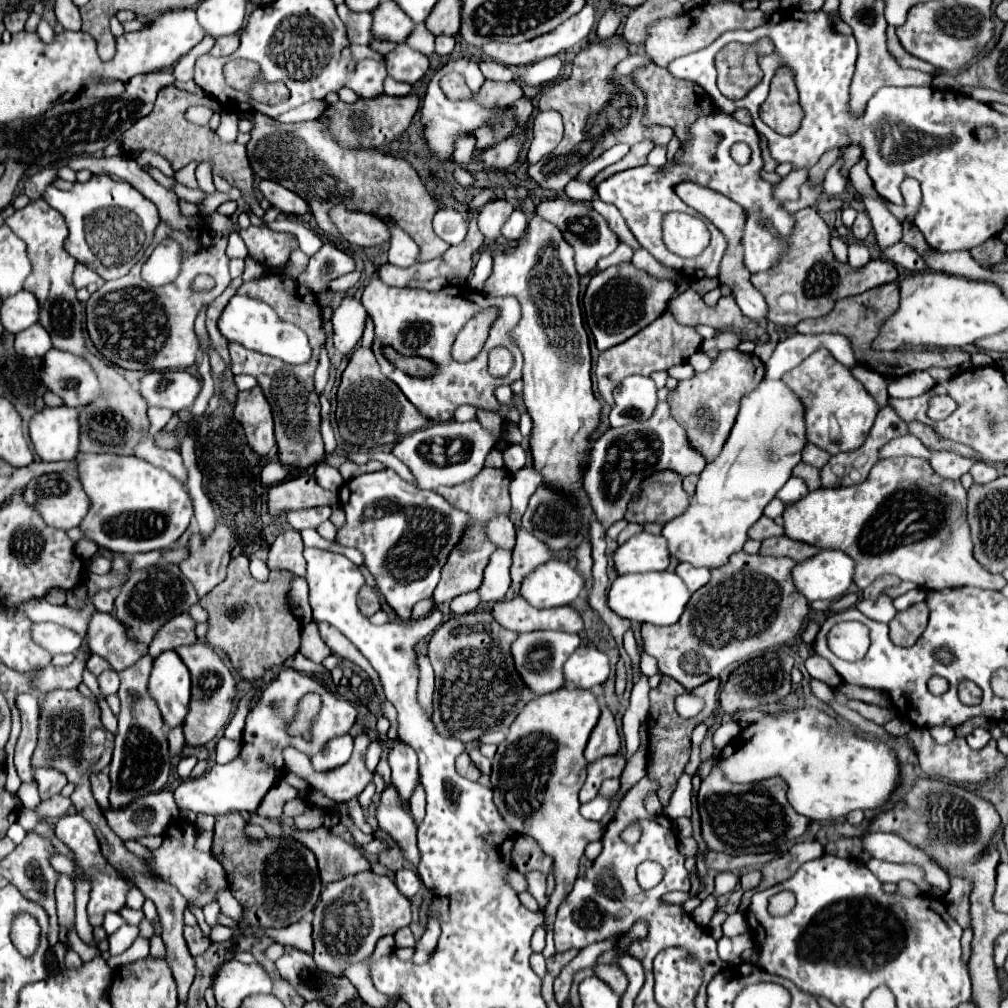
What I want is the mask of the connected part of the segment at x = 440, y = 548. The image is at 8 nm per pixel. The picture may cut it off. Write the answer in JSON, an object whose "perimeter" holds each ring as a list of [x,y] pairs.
{"perimeter":[[[386,468],[380,472],[360,474],[346,482],[346,488],[350,490],[348,500],[342,500],[342,508],[346,512],[346,524],[338,530],[334,542],[340,546],[356,548],[364,556],[364,566],[370,570],[370,574],[376,580],[378,592],[386,598],[388,606],[396,612],[398,618],[408,620],[412,606],[420,600],[426,600],[432,596],[438,580],[440,570],[448,560],[450,550],[460,540],[462,532],[468,526],[468,514],[452,508],[442,496],[436,492],[420,490],[414,484],[402,480],[394,470]]]}

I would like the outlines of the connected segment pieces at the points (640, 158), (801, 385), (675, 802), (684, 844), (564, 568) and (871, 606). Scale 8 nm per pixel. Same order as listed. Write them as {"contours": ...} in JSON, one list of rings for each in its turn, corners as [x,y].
{"contours":[[[[644,140],[644,142],[636,144],[636,146],[632,146],[632,148],[630,148],[630,152],[628,152],[620,162],[616,162],[616,164],[612,164],[612,166],[608,166],[608,168],[604,168],[604,170],[600,170],[600,172],[592,178],[592,184],[594,184],[594,186],[598,186],[602,180],[610,178],[612,174],[616,174],[616,172],[620,172],[620,170],[636,168],[636,166],[640,166],[640,164],[646,164],[646,156],[650,154],[650,150],[652,150],[652,148],[654,148],[654,144],[650,144],[648,140]]],[[[828,350],[812,352],[800,366],[784,374],[782,382],[786,382],[786,386],[800,396],[800,402],[804,402],[808,442],[826,450],[830,456],[852,452],[864,444],[864,438],[868,436],[878,414],[878,406],[866,388],[850,374],[850,370],[836,362]]],[[[682,774],[676,792],[672,794],[672,800],[668,804],[668,818],[678,818],[678,816],[692,816],[692,802],[690,802],[690,794],[692,794],[692,776],[690,774]]],[[[680,838],[678,848],[682,850],[684,856],[696,856],[698,854],[698,844],[694,838]]],[[[548,560],[524,578],[520,594],[536,608],[556,608],[576,600],[582,588],[584,580],[576,568],[562,560]]],[[[880,596],[876,600],[858,600],[856,608],[862,614],[866,614],[868,618],[878,620],[878,622],[886,622],[886,624],[896,616],[896,608],[892,606],[892,600],[888,596]]]]}

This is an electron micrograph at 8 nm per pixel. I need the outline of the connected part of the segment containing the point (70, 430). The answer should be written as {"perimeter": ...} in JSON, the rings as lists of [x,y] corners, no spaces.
{"perimeter":[[[70,406],[42,408],[30,418],[30,440],[44,462],[70,462],[78,454],[78,410]]]}

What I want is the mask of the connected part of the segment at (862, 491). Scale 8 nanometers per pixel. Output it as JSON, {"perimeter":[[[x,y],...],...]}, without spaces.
{"perimeter":[[[924,458],[882,460],[864,484],[812,490],[782,516],[788,538],[848,554],[856,562],[854,584],[860,590],[882,574],[894,574],[926,590],[958,586],[1002,590],[1006,586],[1000,574],[990,574],[972,556],[964,486],[960,480],[942,480]]]}

